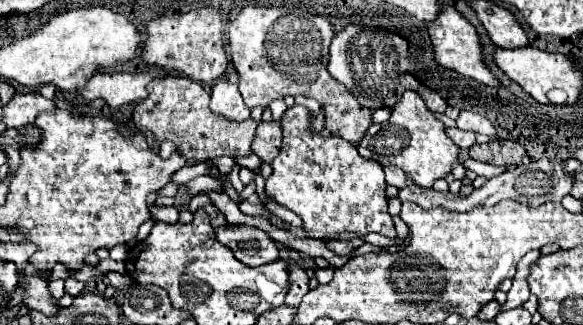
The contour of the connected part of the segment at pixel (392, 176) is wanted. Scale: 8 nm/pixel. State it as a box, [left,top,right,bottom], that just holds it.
[384,167,408,189]

